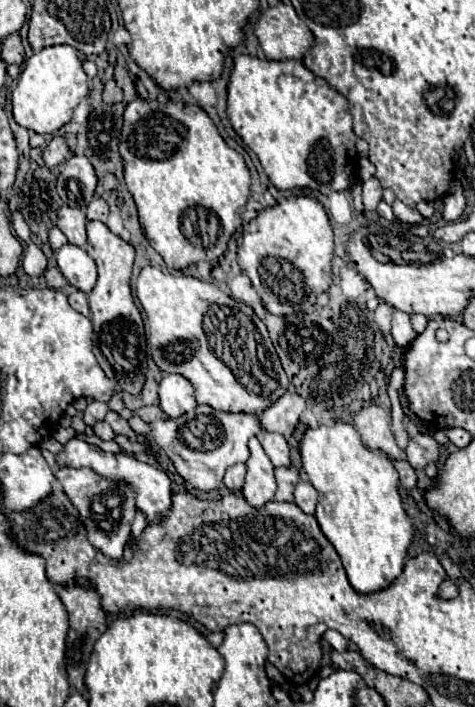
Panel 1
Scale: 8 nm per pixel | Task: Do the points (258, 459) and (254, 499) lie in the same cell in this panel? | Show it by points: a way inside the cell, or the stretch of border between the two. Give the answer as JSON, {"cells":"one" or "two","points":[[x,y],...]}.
{"cells":"one","points":[[256,499]]}

